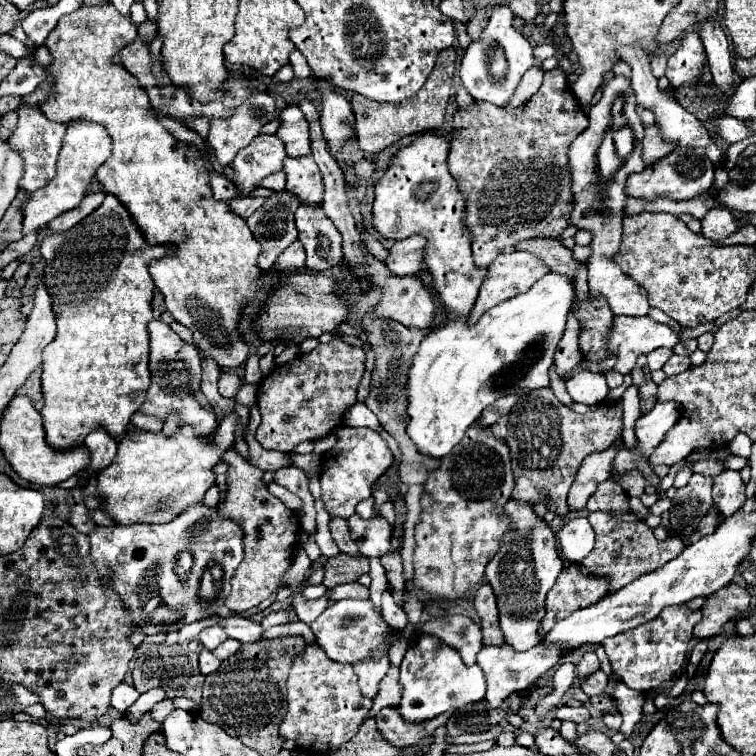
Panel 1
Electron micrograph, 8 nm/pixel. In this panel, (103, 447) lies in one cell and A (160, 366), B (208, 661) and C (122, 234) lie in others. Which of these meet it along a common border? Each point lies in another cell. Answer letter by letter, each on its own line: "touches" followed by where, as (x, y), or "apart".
A: apart
B: apart
C: touches (106, 431)

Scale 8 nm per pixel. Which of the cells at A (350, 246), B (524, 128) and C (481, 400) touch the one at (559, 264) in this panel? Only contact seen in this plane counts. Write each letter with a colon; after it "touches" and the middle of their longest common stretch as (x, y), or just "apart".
A: apart
B: touches (537, 238)
C: touches (563, 274)

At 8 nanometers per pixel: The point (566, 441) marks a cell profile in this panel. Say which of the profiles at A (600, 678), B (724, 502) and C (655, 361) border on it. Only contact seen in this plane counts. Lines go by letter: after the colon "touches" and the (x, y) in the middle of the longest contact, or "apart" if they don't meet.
A: apart
B: apart
C: apart

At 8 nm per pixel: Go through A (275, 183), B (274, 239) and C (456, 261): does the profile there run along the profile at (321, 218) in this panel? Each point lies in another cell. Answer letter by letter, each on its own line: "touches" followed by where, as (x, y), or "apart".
A: apart
B: touches (295, 223)
C: apart

